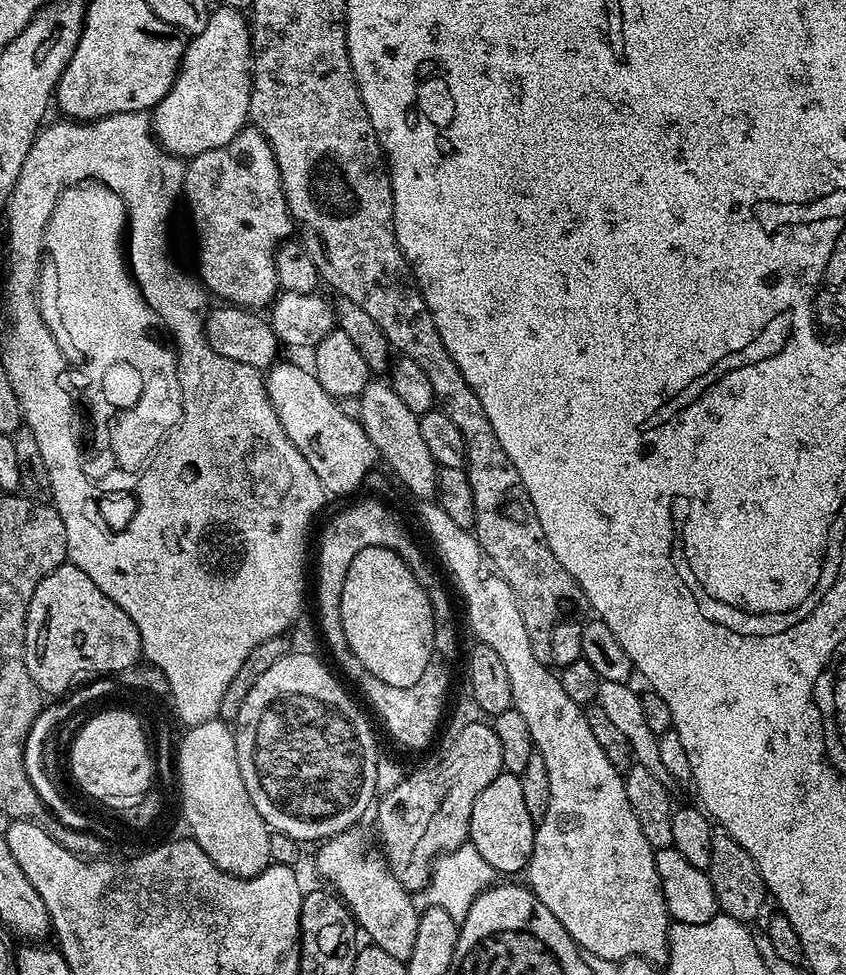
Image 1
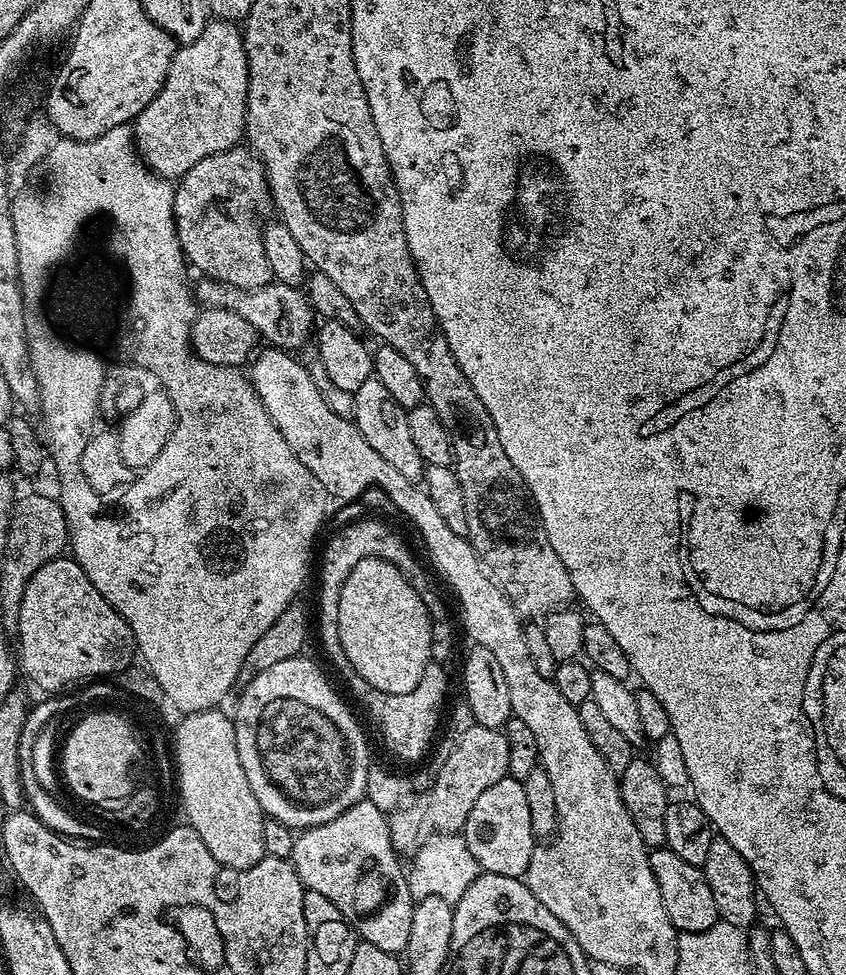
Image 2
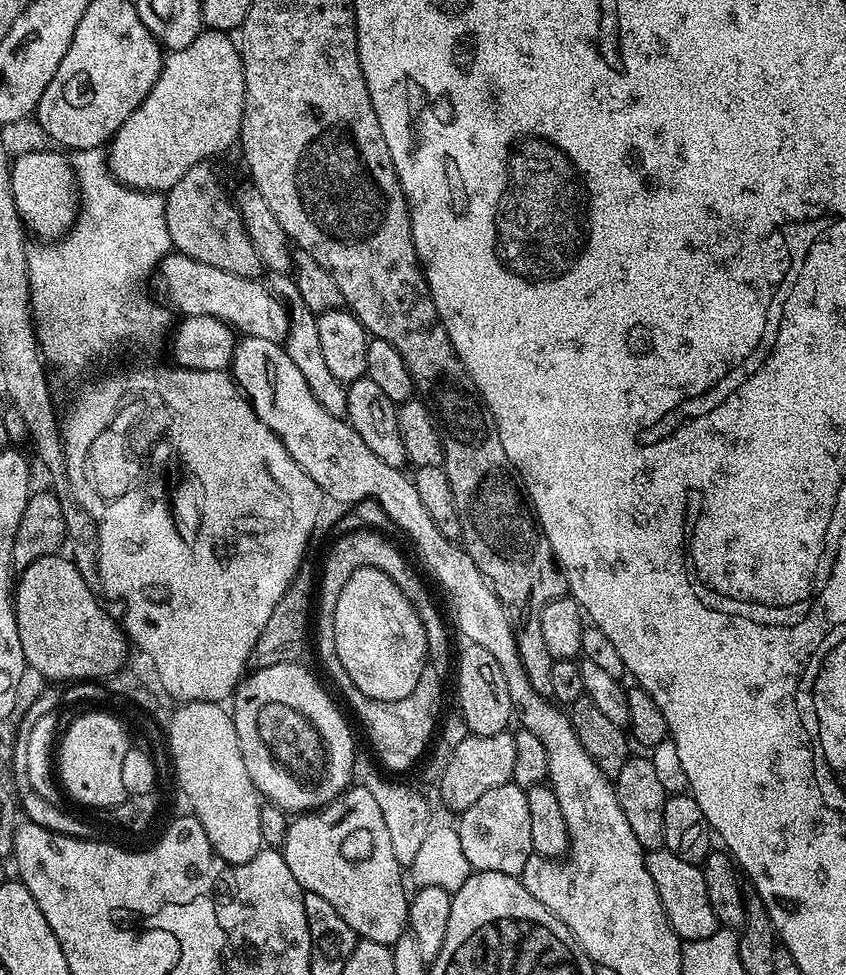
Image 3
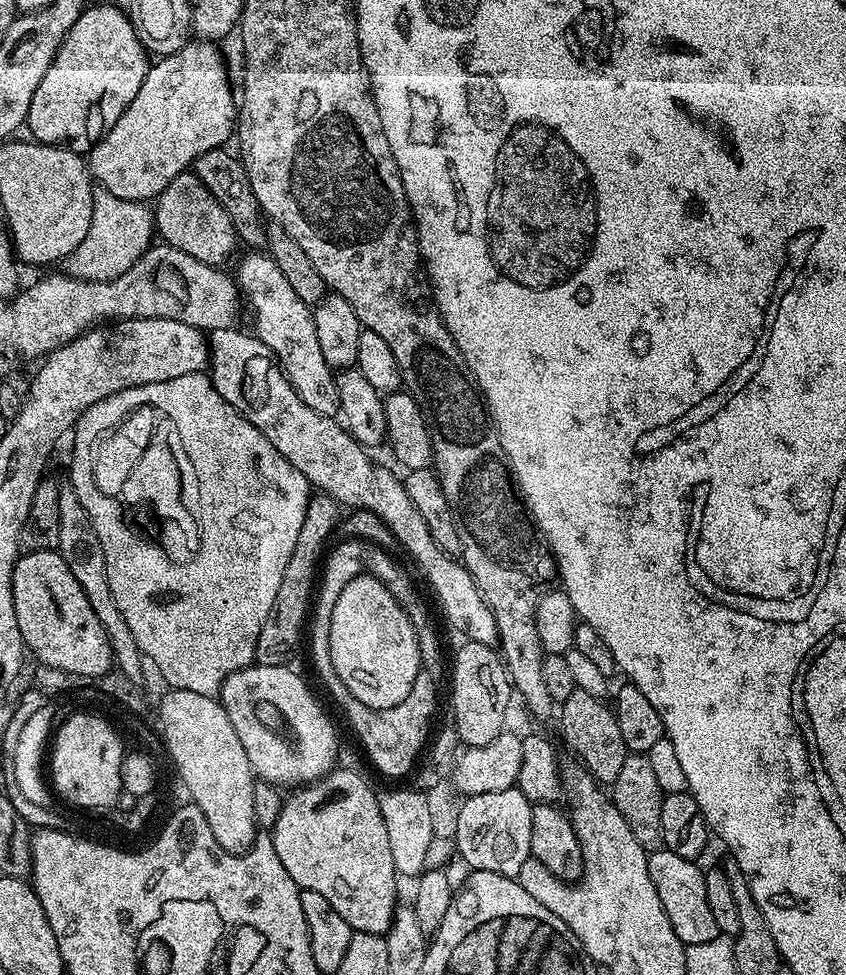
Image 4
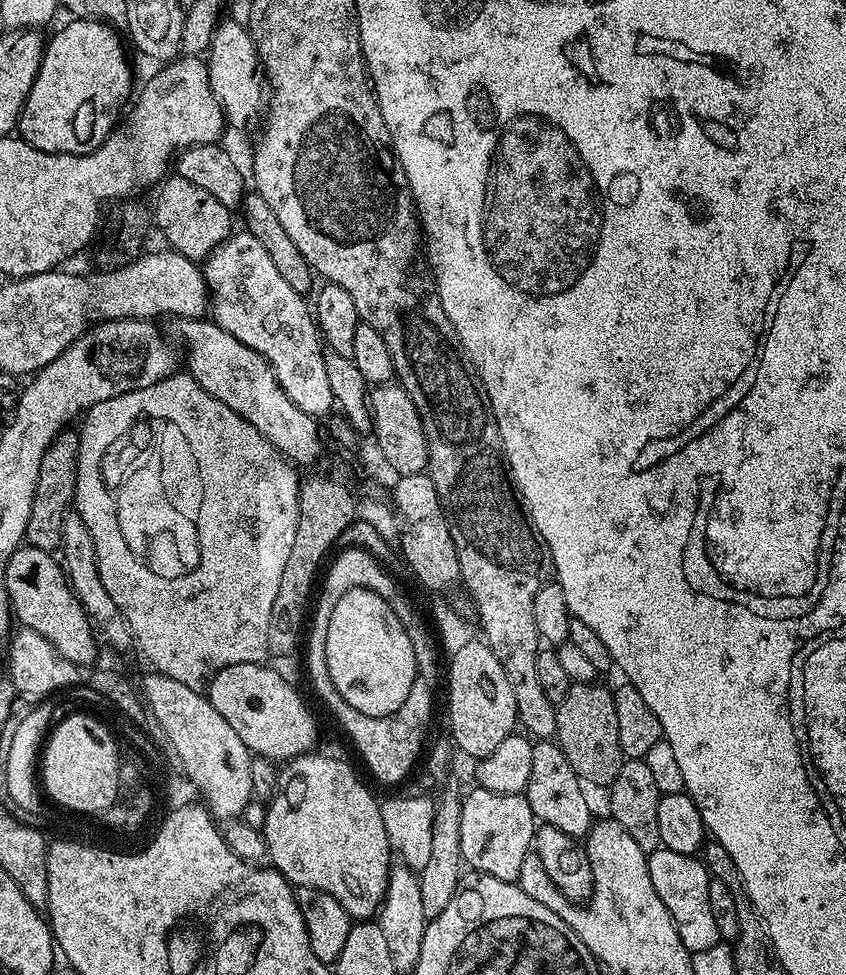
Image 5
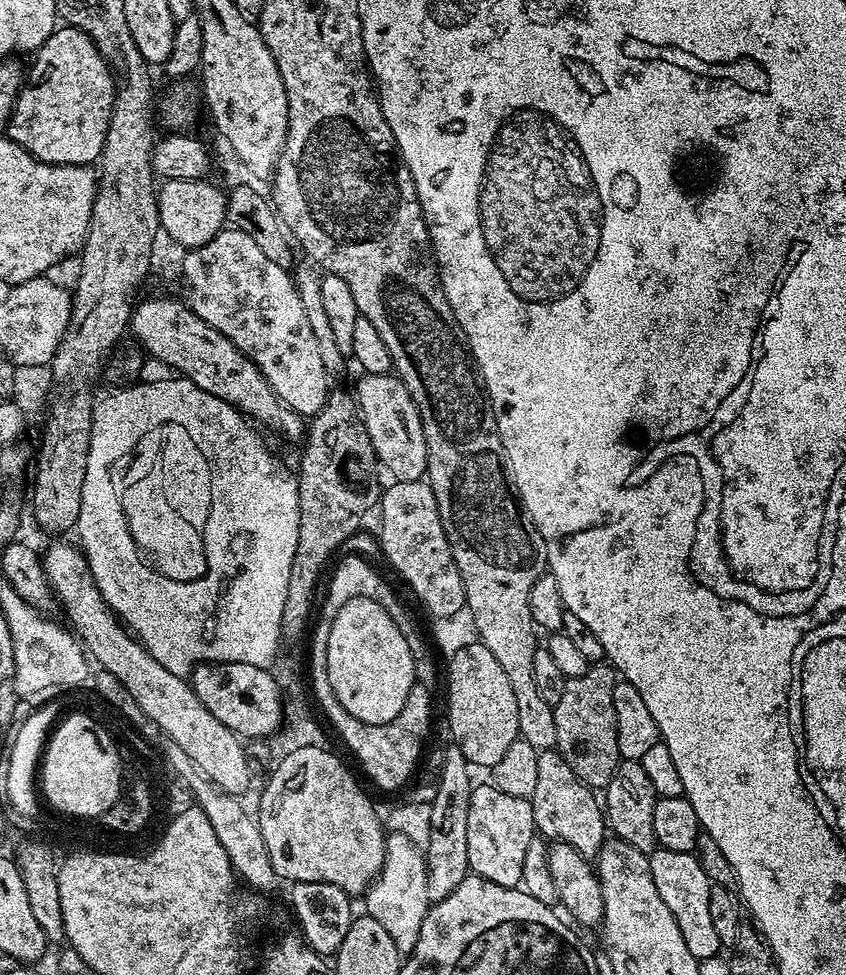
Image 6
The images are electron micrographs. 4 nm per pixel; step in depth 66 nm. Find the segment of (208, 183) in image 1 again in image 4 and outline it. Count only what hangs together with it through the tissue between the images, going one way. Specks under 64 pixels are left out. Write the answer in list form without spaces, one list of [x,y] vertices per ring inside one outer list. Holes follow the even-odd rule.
[[[192,170],[174,178],[174,182],[170,182],[170,186],[166,186],[166,190],[162,190],[156,197],[154,228],[163,243],[178,250],[186,250],[186,254],[190,254],[190,258],[198,258],[198,262],[224,266],[232,255],[237,255],[238,241],[230,214],[226,214],[218,198],[206,190],[206,186]]]

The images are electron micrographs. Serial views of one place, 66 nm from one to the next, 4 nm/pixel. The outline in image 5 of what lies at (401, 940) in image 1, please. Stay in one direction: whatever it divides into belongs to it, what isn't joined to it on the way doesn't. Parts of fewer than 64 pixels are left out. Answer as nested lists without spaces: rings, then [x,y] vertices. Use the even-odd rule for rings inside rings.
[[[316,755],[295,757],[279,769],[276,792],[267,801],[268,813],[262,823],[264,841],[268,847],[267,859],[289,884],[334,894],[349,916],[364,922],[379,913],[388,885],[388,870],[394,864],[394,851],[380,813],[381,801],[372,797],[371,790],[360,781],[359,774],[346,761],[336,756]]]

